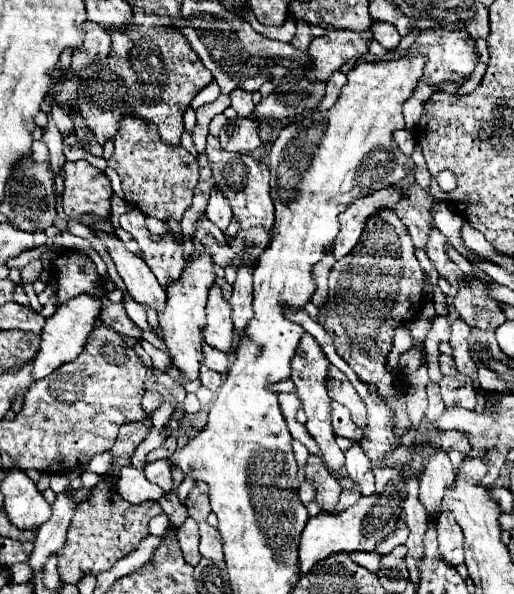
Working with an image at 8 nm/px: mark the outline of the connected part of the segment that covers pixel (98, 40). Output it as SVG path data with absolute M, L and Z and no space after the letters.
M87 21L85 23L85 41L81 45L81 51L73 55L71 71L73 75L79 75L81 69L87 69L91 63L99 63L109 55L111 49L111 35L105 27Z

